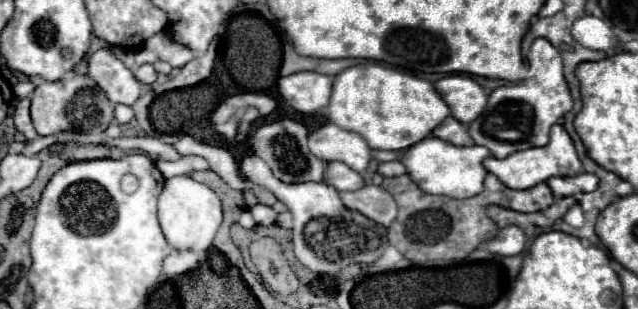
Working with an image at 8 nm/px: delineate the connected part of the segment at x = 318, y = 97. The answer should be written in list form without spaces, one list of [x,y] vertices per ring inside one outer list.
[[[297,72],[285,76],[277,82],[283,100],[297,112],[311,114],[329,104],[335,76],[325,76],[317,72]]]

